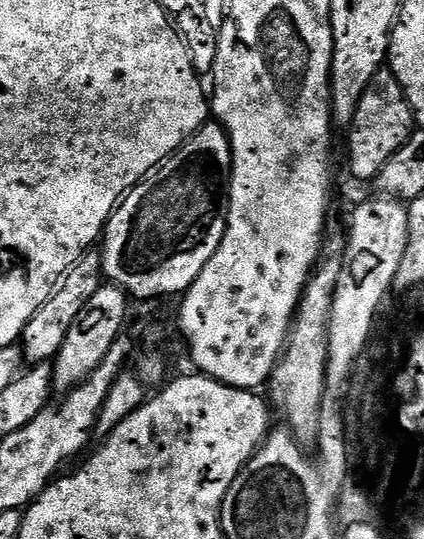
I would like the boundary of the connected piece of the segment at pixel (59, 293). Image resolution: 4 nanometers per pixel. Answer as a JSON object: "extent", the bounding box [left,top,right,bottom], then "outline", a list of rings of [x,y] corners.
{"extent":[20,251,102,364],"outline":[[[91,251],[85,253],[77,263],[70,268],[64,280],[55,289],[54,293],[36,311],[28,323],[28,327],[22,333],[20,345],[24,350],[27,364],[47,364],[57,357],[60,347],[64,347],[64,339],[68,339],[68,331],[72,331],[72,323],[80,319],[80,311],[88,307],[88,299],[96,295],[102,277],[101,252]]]}

